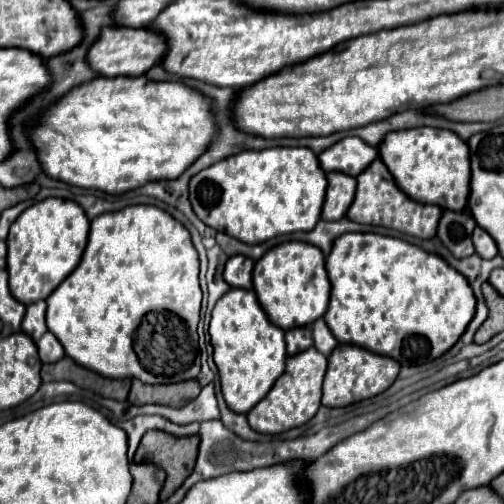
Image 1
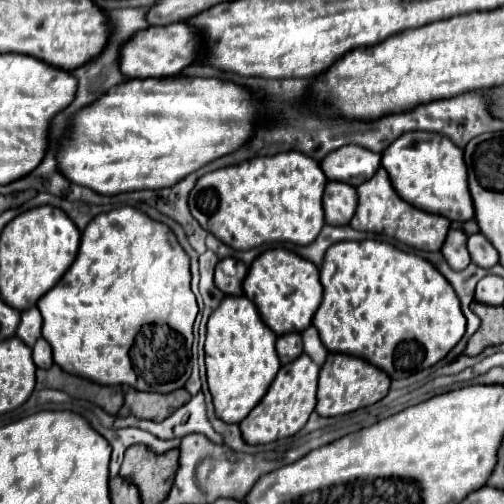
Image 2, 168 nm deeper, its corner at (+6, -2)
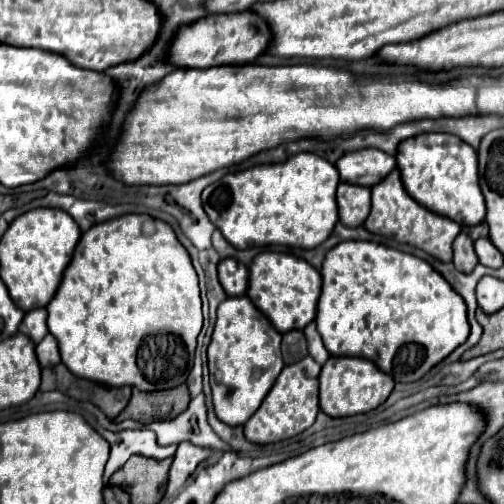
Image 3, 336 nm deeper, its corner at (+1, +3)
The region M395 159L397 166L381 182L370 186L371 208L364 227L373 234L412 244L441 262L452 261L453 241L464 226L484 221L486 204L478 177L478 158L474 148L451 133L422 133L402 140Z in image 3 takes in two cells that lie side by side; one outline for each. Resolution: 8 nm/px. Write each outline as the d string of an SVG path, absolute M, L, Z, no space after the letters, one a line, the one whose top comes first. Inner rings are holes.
M422 133L402 140L394 155L405 191L420 206L454 220L462 227L484 221L486 204L479 183L477 154L459 136Z
M394 168L381 182L370 186L370 194L371 208L364 220L366 230L376 235L393 237L401 243L412 244L441 262L452 261L453 241L462 231L462 226L454 220L427 210L411 198L405 191L399 169Z

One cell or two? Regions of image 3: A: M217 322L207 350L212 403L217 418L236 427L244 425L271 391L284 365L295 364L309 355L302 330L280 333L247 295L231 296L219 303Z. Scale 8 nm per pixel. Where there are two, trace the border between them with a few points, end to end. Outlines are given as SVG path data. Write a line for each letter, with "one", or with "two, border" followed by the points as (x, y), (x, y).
A: two, border (282, 333), (280, 352), (284, 364)

